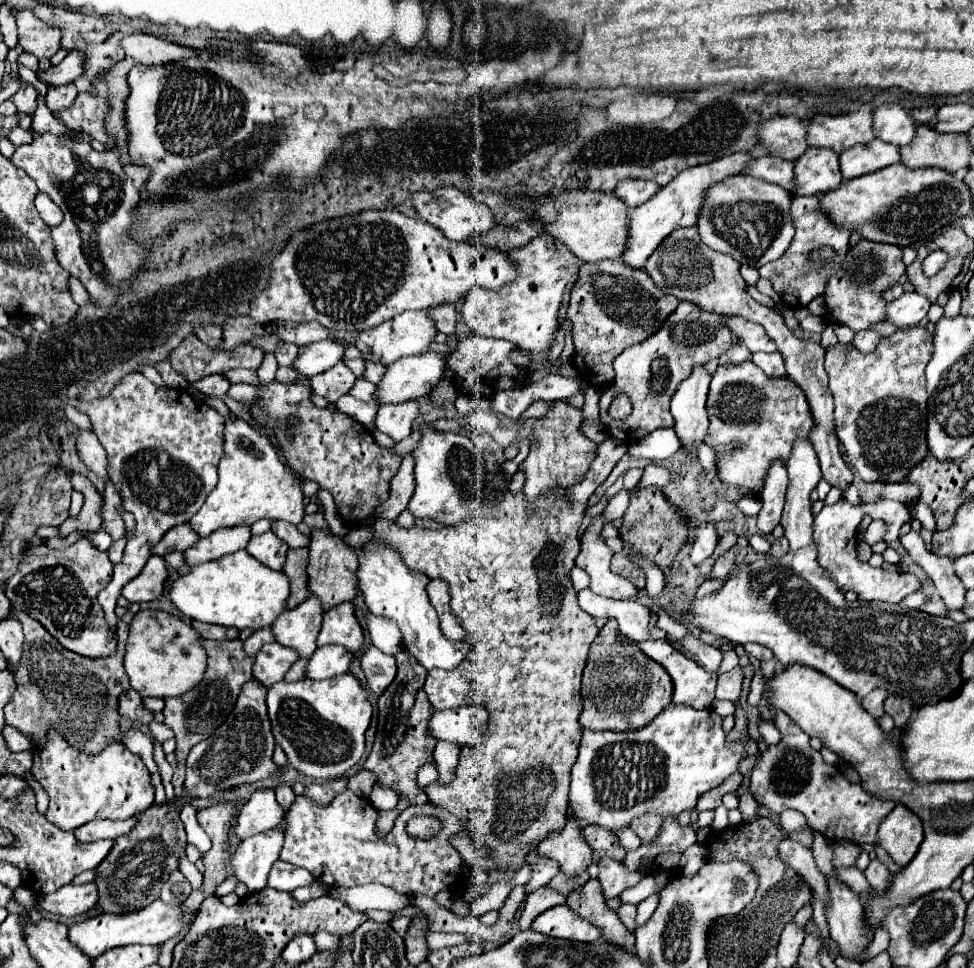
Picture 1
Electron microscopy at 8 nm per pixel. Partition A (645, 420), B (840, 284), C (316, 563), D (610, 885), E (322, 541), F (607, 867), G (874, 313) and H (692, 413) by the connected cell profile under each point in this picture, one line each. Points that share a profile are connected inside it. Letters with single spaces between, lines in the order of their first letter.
A
B G
C E
D F
H

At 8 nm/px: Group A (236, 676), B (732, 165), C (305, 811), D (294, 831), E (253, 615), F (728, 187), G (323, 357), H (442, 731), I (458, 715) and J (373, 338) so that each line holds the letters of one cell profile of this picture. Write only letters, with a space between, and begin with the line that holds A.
A
B
C D
E
F
G
H I
J

